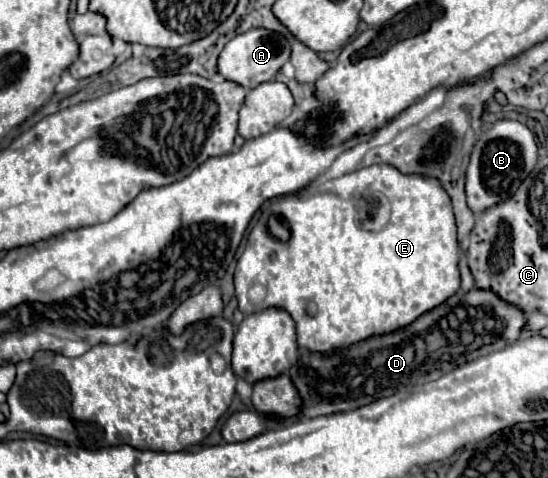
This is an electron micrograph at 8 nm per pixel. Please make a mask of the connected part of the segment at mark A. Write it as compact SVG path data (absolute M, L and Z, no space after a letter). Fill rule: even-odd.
M250 29L246 33L236 35L232 41L226 43L224 51L218 57L218 71L234 83L240 83L242 87L256 87L260 83L270 81L280 69L282 65L290 59L290 43L284 35L276 33L276 31L268 31L268 29Z

